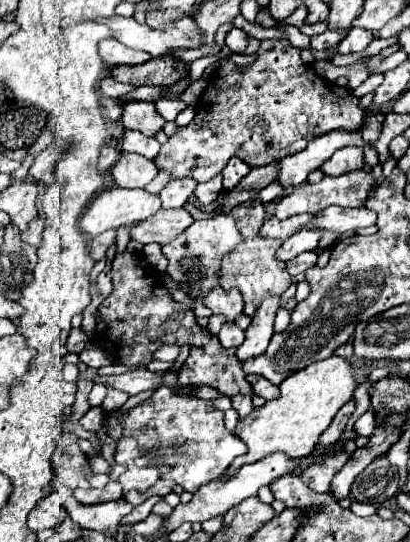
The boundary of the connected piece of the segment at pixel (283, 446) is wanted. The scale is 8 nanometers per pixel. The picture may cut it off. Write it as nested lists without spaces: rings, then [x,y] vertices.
[[[339,355],[307,365],[305,369],[289,375],[279,385],[281,395],[277,399],[267,401],[261,409],[253,409],[245,419],[237,423],[233,433],[247,445],[249,451],[237,457],[219,479],[233,477],[243,465],[255,463],[271,453],[285,453],[293,461],[311,455],[319,435],[329,427],[335,413],[353,397],[355,387],[357,383],[353,377],[353,367]]]

